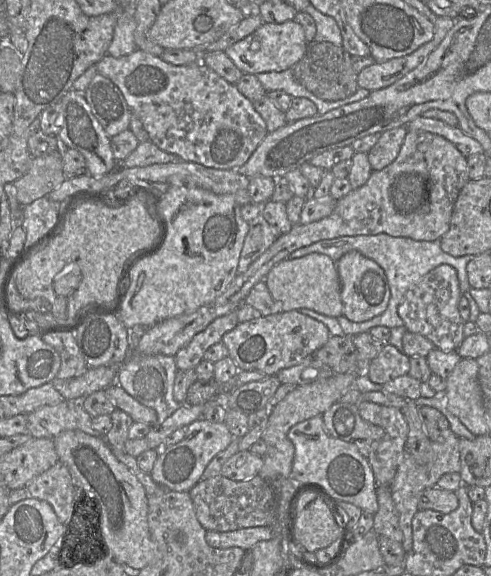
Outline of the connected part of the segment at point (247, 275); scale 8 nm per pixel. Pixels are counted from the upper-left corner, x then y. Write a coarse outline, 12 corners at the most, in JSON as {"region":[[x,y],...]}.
{"region":[[408,131],[396,159],[293,225],[226,291],[141,336],[174,357],[295,250],[345,236],[434,241],[469,181],[450,141]]}

